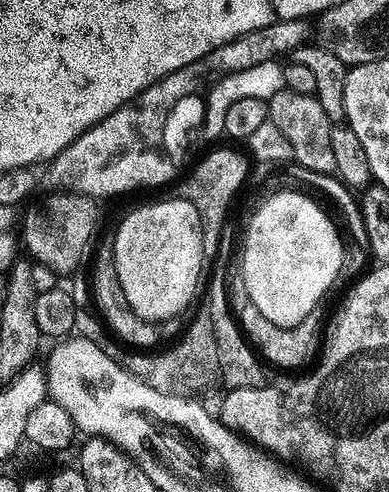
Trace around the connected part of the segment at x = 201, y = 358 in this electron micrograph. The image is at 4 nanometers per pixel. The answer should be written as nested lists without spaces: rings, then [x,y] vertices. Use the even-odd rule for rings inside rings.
[[[76,309],[74,333],[85,340],[93,340],[93,344],[97,344],[97,348],[101,348],[105,356],[113,359],[118,366],[126,366],[133,376],[149,384],[149,388],[157,388],[157,392],[186,398],[207,390],[220,377],[217,341],[216,337],[211,338],[211,322],[207,322],[207,318],[199,318],[199,322],[191,318],[186,323],[187,331],[180,336],[179,342],[173,343],[168,350],[163,350],[160,354],[131,352],[127,358],[128,351],[108,333],[102,321],[90,309],[88,310]]]

